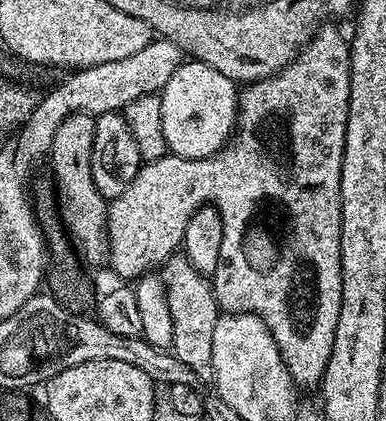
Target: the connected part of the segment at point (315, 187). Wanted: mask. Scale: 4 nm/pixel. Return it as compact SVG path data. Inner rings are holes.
M321 26L317 28L316 33L313 34L312 39L301 48L300 52L296 57L286 65L281 72L275 72L272 76L268 76L265 80L254 80L245 83L238 92L238 107L236 110L236 131L232 133L231 140L224 145L220 151L215 152L212 156L206 158L198 158L197 160L191 160L190 158L182 158L181 156L167 155L157 160L149 160L141 163L138 174L134 178L134 182L130 182L130 186L126 186L126 190L122 194L118 194L118 198L114 198L110 201L108 206L108 251L106 253L106 264L109 264L118 275L121 276L121 281L132 282L137 278L145 275L149 270L157 267L158 261L163 262L168 259L170 250L176 250L181 247L184 243L184 231L186 230L186 222L190 222L190 218L194 215L198 209L205 206L211 205L213 208L217 208L222 218L222 254L218 254L218 266L214 270L214 274L210 277L210 283L212 285L212 292L216 295L216 306L221 313L227 314L230 312L249 312L261 320L266 326L266 330L270 332L278 350L280 351L280 357L286 370L288 371L290 379L292 379L293 385L299 386L301 389L312 388L315 389L317 385L323 381L324 371L328 365L328 359L332 353L332 347L334 346L334 334L336 333L336 327L338 326L338 314L342 310L342 262L340 261L340 183L342 182L342 154L344 153L344 143L346 142L346 118L348 117L348 103L350 102L350 62L352 61L352 53L350 51L349 41L346 36L343 36L338 29L332 28L336 26Z

